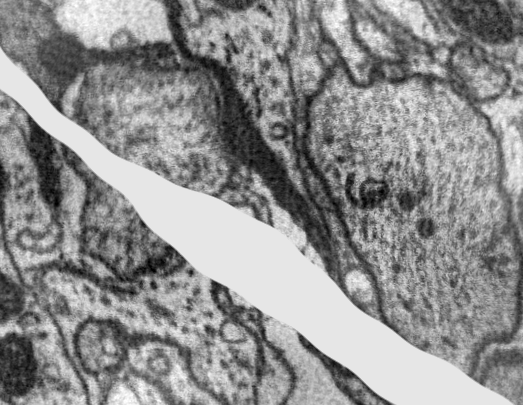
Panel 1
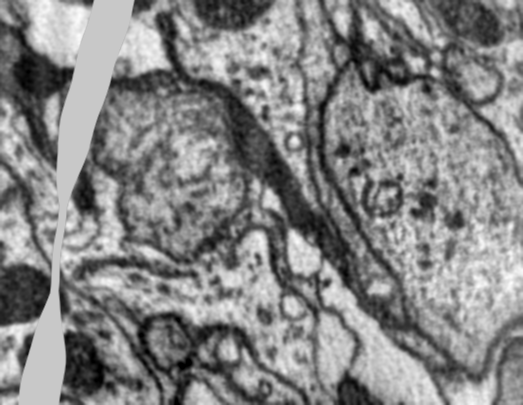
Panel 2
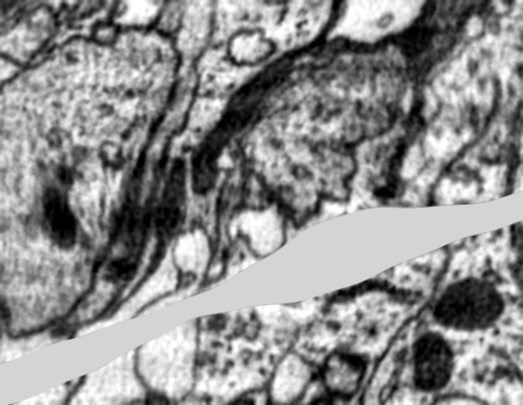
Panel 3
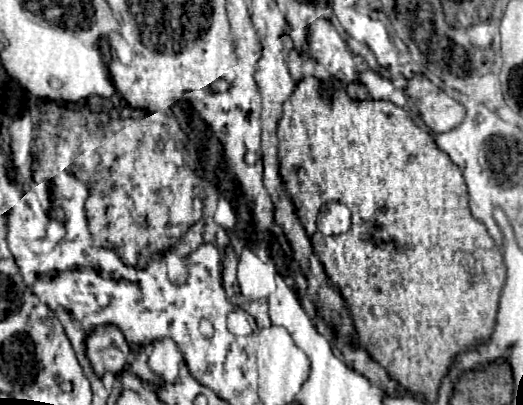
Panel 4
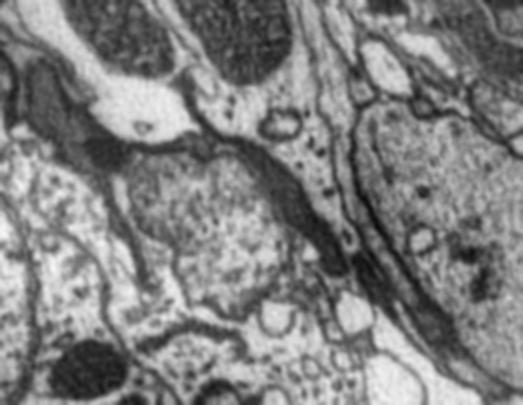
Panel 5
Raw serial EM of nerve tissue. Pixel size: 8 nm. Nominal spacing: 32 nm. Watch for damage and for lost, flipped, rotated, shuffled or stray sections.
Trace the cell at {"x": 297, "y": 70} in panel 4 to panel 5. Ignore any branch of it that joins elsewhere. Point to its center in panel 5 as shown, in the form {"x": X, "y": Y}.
{"x": 363, "y": 93}

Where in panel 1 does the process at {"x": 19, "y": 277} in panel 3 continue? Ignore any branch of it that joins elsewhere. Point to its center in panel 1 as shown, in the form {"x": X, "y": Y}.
{"x": 440, "y": 257}

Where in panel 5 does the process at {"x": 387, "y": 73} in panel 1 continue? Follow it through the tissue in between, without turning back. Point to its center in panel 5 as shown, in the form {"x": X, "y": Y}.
{"x": 422, "y": 107}

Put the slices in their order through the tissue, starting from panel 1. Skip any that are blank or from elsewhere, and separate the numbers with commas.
1, 2, 4, 5, 3

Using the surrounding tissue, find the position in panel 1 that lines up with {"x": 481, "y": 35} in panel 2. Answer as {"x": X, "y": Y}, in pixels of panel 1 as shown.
{"x": 494, "y": 34}

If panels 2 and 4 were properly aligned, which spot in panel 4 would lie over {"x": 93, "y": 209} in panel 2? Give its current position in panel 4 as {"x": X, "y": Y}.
{"x": 59, "y": 215}

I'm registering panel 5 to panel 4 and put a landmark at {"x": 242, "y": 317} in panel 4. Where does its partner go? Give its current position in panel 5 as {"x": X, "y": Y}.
{"x": 346, "y": 352}

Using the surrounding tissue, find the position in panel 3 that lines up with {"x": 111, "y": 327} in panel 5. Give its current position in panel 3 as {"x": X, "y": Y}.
{"x": 445, "y": 272}

